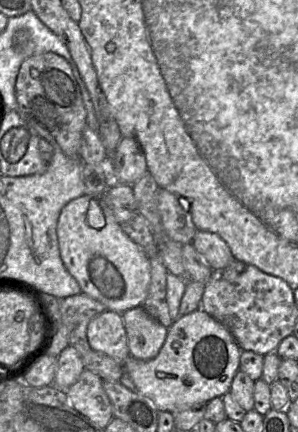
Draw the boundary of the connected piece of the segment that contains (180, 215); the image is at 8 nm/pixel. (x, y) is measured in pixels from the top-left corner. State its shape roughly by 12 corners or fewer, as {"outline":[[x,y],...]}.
{"outline":[[159,188],[167,235],[192,244],[197,228],[185,198]]}

